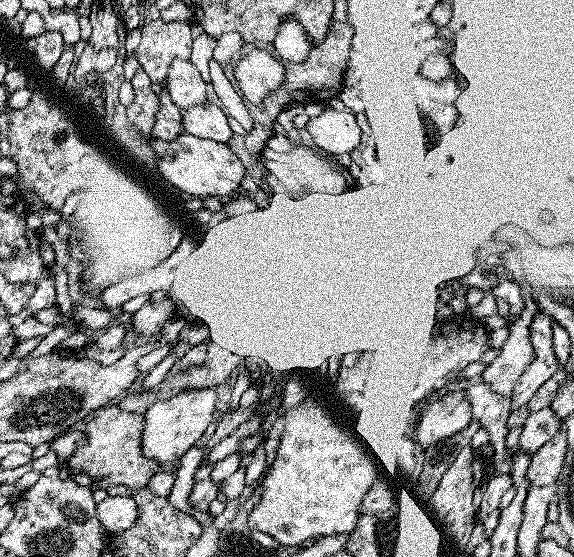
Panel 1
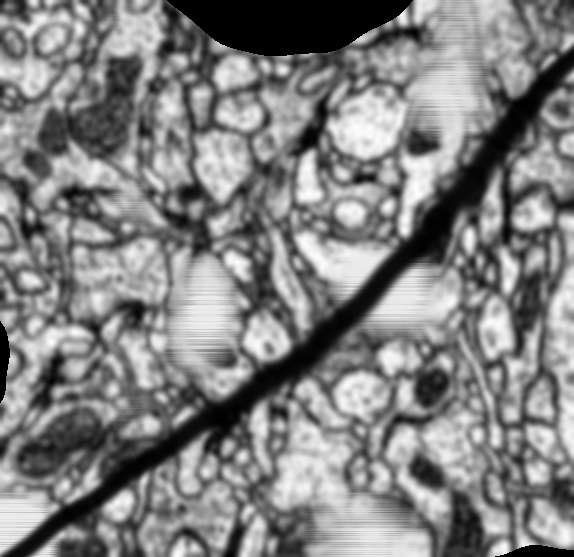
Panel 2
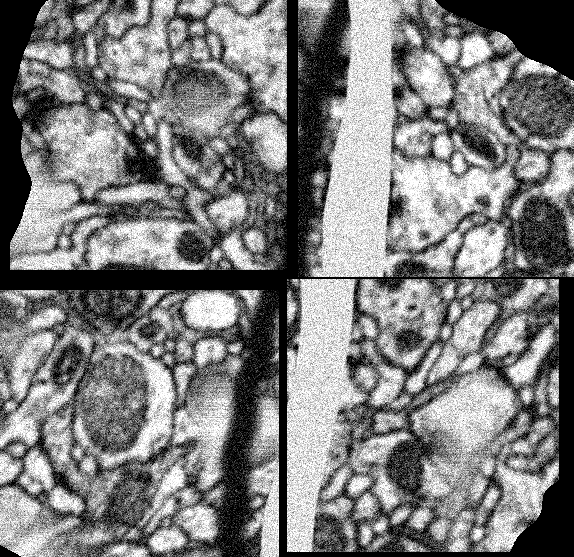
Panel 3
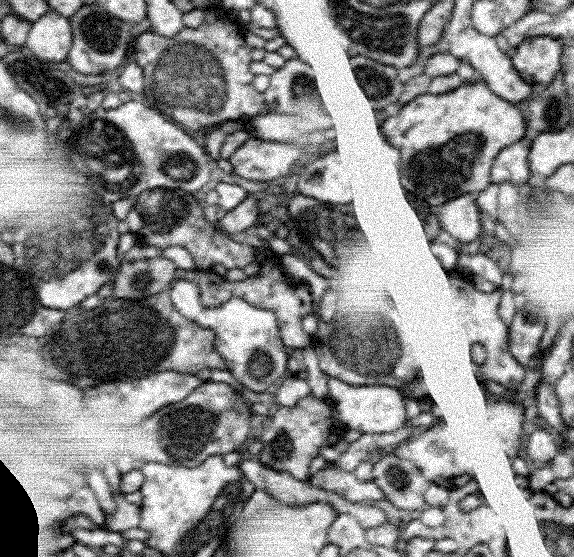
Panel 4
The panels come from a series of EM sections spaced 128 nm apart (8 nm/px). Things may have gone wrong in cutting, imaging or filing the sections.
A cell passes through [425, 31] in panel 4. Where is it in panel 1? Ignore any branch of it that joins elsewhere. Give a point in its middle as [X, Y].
[547, 393]

